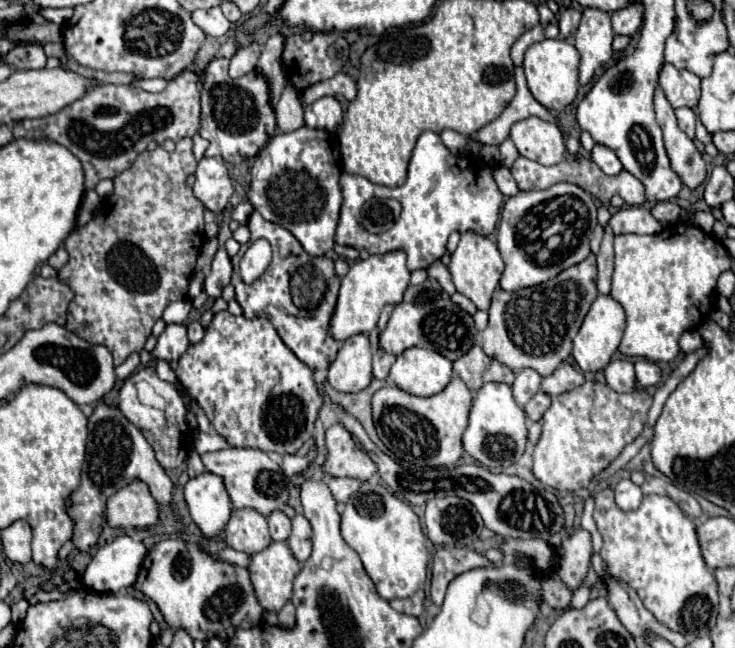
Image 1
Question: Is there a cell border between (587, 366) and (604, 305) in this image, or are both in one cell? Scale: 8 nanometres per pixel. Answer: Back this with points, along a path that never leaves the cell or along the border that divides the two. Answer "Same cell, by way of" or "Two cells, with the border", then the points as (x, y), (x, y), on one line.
Same cell, by way of (583, 362), (607, 325)

